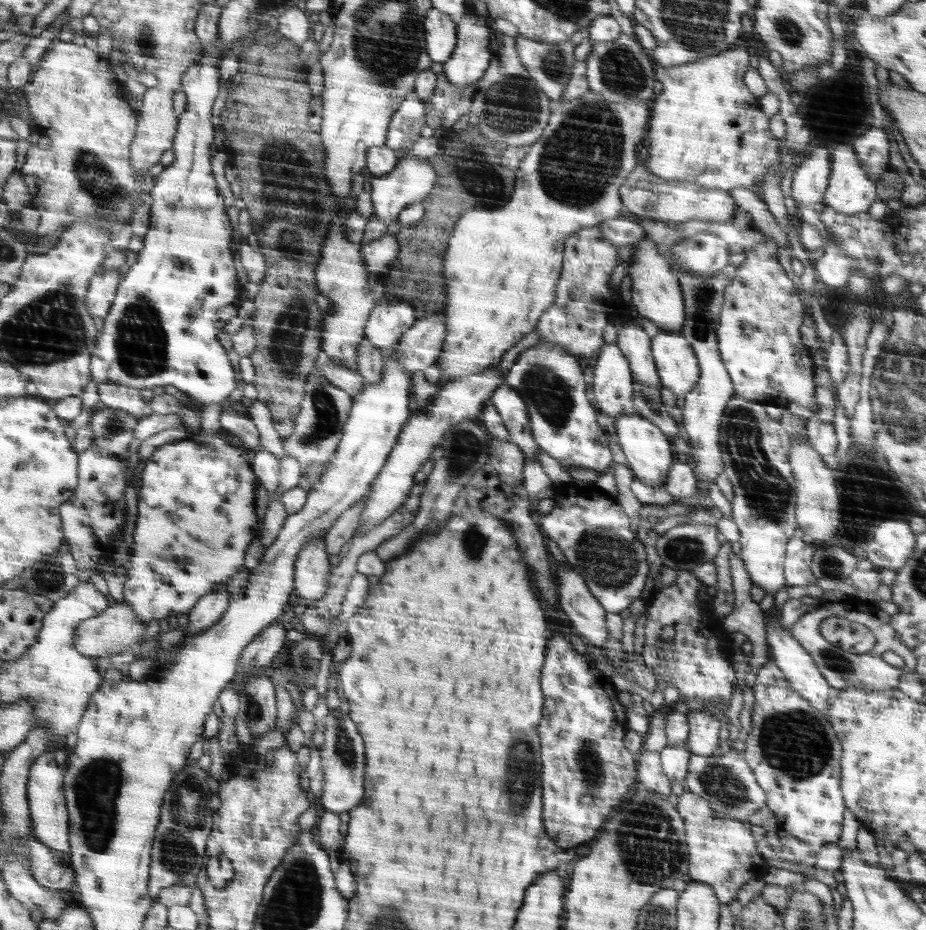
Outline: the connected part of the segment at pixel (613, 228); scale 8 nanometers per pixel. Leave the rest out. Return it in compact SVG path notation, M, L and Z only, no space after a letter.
M620 215L615 219L604 220L597 226L609 241L612 241L616 247L620 247L628 246L630 242L636 244L638 240L646 237L644 227L638 222L640 222L640 219L634 217L634 215L630 215L630 217Z

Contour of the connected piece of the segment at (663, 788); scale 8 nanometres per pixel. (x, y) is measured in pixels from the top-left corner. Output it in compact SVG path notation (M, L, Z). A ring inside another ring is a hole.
M648 750L640 752L638 777L640 784L654 790L658 796L664 796L664 800L673 796L671 782L662 770L660 752L648 752Z

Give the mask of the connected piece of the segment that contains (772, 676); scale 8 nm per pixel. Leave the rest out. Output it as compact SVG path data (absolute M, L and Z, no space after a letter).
M772 662L762 665L755 673L756 681L752 687L755 698L751 712L752 730L748 733L748 742L744 748L746 762L757 783L764 789L767 806L772 810L778 828L808 842L811 850L816 852L830 842L838 842L842 830L842 816L846 810L842 792L842 742L828 716L791 687L778 665Z

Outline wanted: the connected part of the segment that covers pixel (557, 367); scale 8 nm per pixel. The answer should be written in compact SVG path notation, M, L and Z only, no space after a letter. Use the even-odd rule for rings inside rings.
M537 344L520 353L508 369L504 384L516 389L530 415L530 430L540 450L547 452L564 468L590 468L603 474L614 462L608 450L610 436L598 426L598 412L586 398L586 382L578 360L560 346Z

